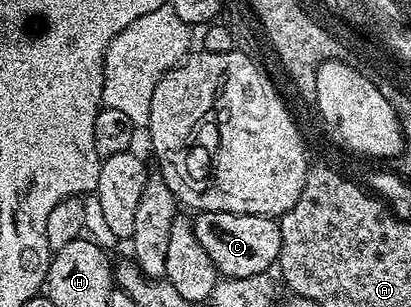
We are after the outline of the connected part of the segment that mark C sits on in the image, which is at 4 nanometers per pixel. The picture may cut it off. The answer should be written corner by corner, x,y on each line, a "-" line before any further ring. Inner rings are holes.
202,210
193,218
193,231
199,236
199,244
203,244
207,256
211,256
211,264
215,264
218,275
226,278
246,278
259,276
272,271
281,251
281,228
274,219
264,218
258,214
232,214
218,210

